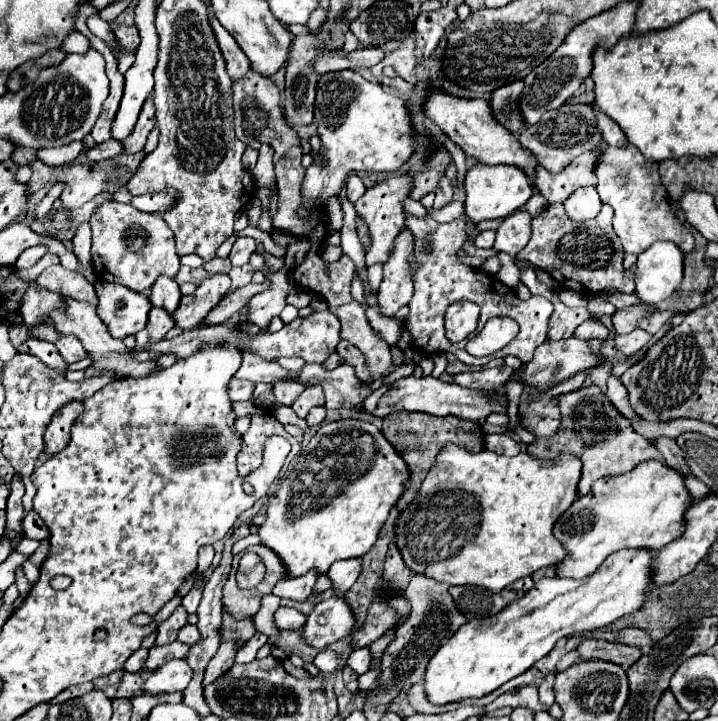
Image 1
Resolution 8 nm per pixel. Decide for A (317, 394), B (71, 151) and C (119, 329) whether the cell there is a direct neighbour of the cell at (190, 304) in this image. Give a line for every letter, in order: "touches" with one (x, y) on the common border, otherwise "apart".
A: apart
B: apart
C: apart

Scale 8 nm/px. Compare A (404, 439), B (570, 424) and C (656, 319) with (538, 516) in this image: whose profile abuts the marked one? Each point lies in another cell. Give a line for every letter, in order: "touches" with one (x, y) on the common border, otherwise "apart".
A: touches (433, 464)
B: touches (554, 458)
C: apart

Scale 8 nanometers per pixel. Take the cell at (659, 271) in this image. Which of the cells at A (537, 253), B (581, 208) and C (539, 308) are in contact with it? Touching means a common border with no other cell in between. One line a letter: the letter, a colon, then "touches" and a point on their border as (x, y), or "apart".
A: touches (634, 284)
B: apart
C: apart

